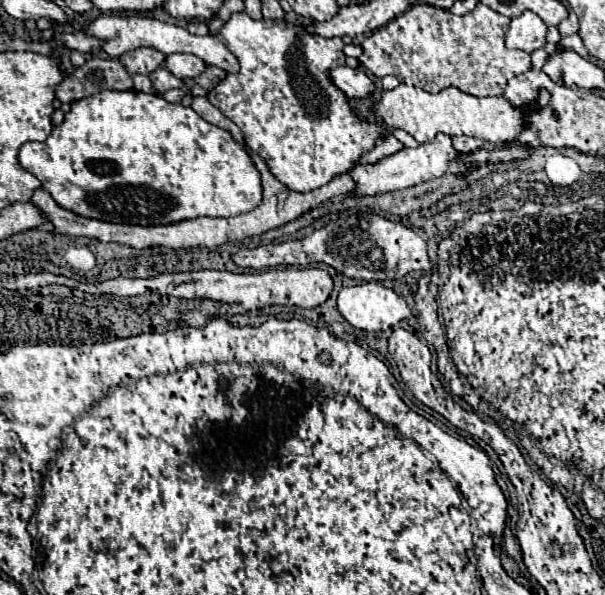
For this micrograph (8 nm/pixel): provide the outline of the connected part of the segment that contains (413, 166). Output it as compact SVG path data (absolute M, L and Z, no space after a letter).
M439 133L435 137L435 141L423 143L417 149L403 147L399 153L389 155L389 157L381 159L375 165L357 165L355 169L351 169L353 179L357 183L355 191L359 195L379 195L379 193L407 189L407 187L413 187L413 185L437 179L437 177L441 177L449 169L449 163L453 161L453 157L457 157L457 151L453 149L451 137L445 135L445 133Z

